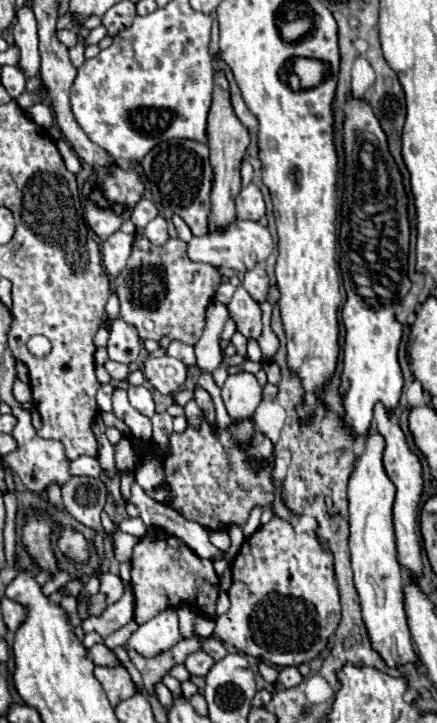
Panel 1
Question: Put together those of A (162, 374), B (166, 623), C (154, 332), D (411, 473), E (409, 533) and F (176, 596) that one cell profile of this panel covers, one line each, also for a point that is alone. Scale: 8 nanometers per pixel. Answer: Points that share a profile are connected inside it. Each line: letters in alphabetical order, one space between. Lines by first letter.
A
B
C
D E
F

